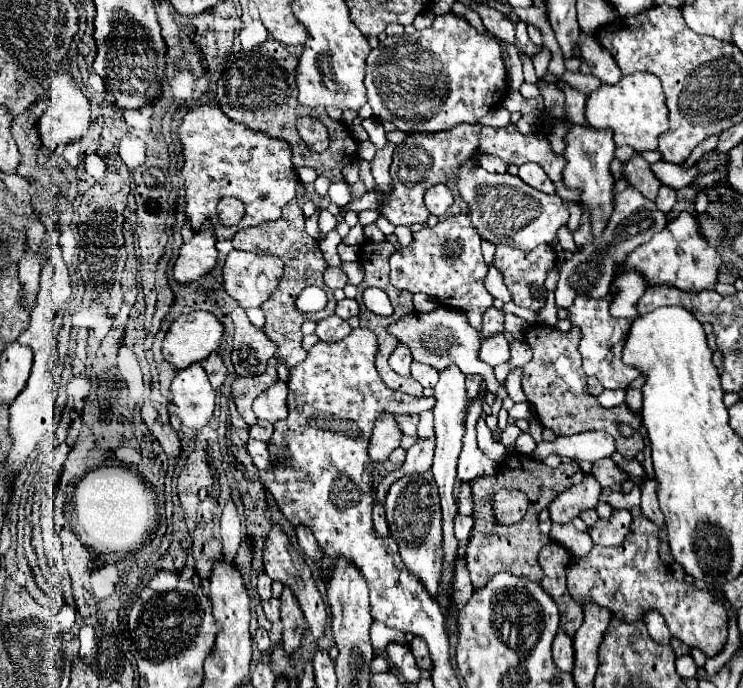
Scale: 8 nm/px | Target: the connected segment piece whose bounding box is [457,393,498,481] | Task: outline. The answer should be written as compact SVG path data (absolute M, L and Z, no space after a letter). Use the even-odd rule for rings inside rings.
M483 393L477 395L467 413L467 423L465 423L467 431L463 437L463 451L461 451L457 467L457 477L463 481L473 481L475 477L494 475L498 468L497 463L487 459L479 451L477 439L475 439L475 423L483 413L483 397L485 397Z

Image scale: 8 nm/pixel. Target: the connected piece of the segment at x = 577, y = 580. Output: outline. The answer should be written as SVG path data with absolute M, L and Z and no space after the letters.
M645 515L633 519L625 541L619 547L595 545L583 559L575 559L567 569L567 585L571 595L583 603L593 601L607 607L623 621L639 621L647 611L659 611L673 637L689 647L701 649L707 657L717 655L727 641L727 611L709 591L673 579L669 567L659 559L661 527Z

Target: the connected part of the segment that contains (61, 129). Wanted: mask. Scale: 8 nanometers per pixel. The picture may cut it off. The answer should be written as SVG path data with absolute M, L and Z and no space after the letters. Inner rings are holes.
M57 75L57 79L53 81L53 89L49 91L48 96L49 107L45 109L45 113L39 119L39 135L41 135L43 147L49 149L51 153L55 153L55 149L59 145L75 143L75 141L81 141L85 137L85 133L89 131L91 107L89 107L87 97L77 87L77 83L73 81L71 75Z

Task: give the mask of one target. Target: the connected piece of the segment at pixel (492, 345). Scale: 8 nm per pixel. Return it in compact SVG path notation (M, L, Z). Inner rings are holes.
M497 333L497 335L489 337L489 339L483 339L479 359L485 361L485 363L491 363L491 367L495 367L493 363L509 361L509 343L503 337L503 333Z

